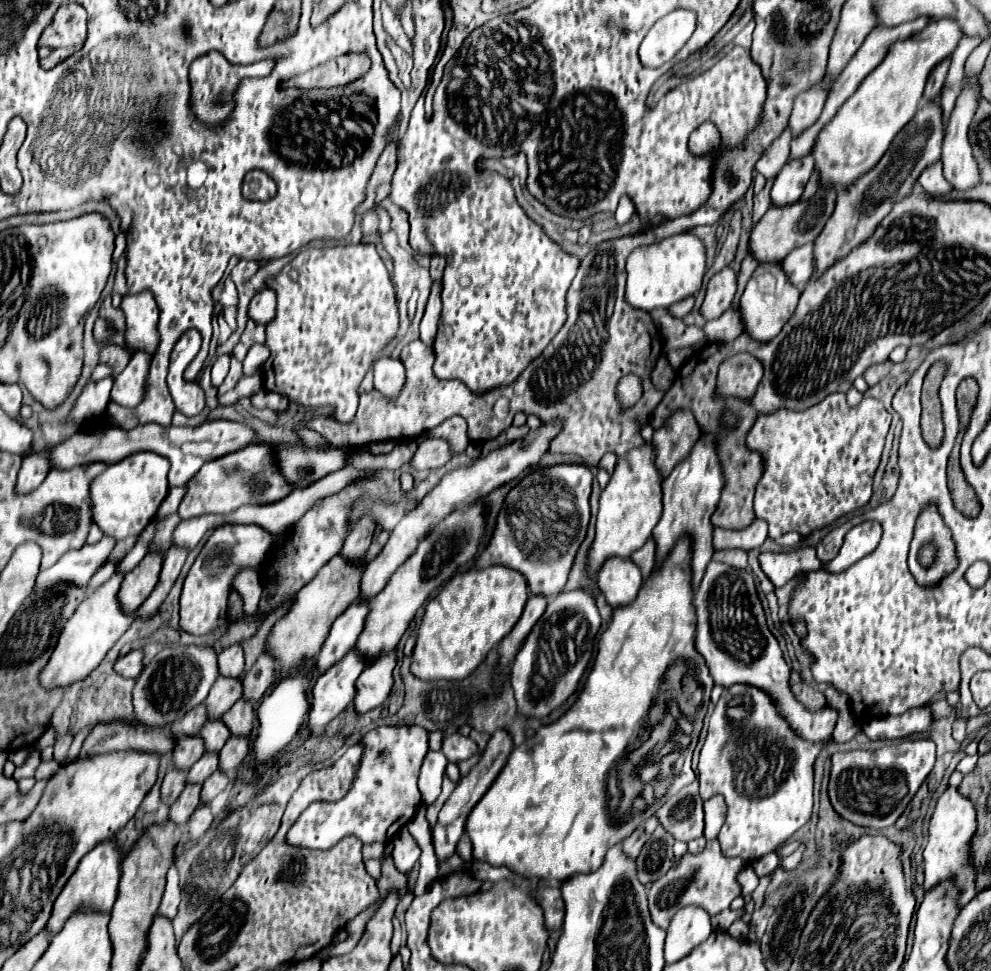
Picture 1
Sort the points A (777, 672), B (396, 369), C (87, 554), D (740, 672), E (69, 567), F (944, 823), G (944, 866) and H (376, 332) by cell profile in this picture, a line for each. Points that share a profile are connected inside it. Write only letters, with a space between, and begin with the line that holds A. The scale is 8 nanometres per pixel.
A D
B
C E
F G
H

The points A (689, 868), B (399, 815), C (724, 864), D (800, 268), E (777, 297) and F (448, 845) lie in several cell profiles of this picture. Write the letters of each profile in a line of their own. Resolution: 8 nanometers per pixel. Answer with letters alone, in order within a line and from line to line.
A C
B
D
E
F

